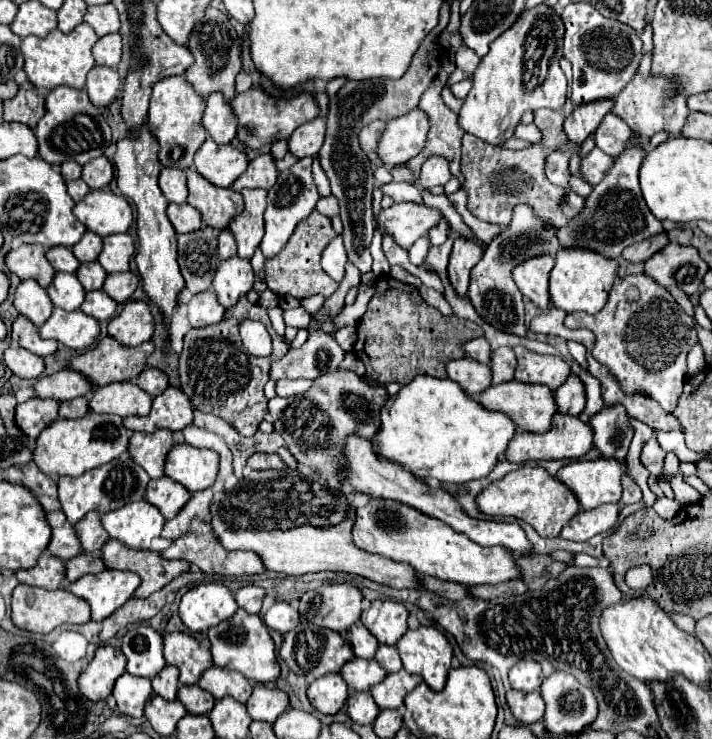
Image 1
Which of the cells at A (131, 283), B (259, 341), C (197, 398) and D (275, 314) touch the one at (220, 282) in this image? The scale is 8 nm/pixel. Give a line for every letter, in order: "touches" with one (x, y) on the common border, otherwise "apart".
A: apart
B: apart
C: touches (237, 301)
D: apart

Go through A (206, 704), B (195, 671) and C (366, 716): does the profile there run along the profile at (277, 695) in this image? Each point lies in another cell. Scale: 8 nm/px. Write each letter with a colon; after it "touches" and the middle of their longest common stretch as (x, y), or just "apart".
A: apart
B: apart
C: apart

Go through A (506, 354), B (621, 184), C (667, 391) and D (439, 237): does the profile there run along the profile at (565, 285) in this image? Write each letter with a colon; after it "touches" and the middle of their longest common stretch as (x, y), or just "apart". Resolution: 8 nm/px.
A: apart
B: touches (588, 249)
C: touches (601, 307)
D: apart

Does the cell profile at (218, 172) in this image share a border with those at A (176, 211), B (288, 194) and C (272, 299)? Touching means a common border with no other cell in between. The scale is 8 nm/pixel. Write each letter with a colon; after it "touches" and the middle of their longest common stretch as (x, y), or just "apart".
A: apart
B: apart
C: apart

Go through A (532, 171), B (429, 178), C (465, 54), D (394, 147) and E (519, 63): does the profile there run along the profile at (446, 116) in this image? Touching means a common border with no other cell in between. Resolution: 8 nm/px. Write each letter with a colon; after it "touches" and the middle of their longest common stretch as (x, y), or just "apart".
A: touches (460, 159)
B: touches (431, 156)
C: touches (454, 61)
D: touches (426, 136)
E: touches (459, 125)

